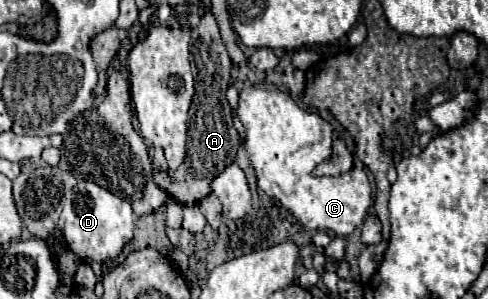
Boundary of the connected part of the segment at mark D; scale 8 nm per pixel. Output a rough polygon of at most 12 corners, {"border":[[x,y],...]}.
{"border":[[81,181],[59,217],[83,263],[133,239],[131,203]]}

